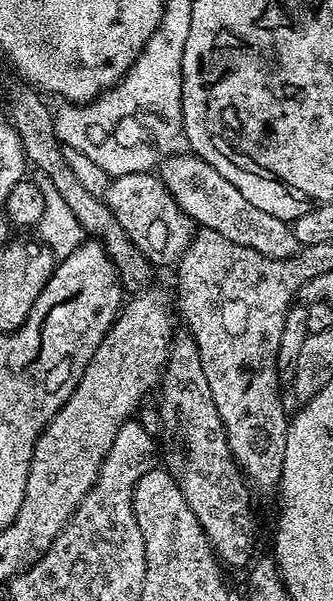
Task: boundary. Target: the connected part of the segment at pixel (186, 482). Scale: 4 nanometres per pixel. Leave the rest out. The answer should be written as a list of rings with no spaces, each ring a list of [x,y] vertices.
[[[176,332],[171,338],[171,350],[161,378],[163,402],[159,405],[159,417],[168,435],[183,444],[183,458],[173,468],[173,476],[220,562],[227,567],[246,566],[247,556],[255,549],[252,490],[240,473],[239,464],[231,457],[227,432],[223,430],[221,415],[217,415],[195,338],[190,332],[182,332]]]

